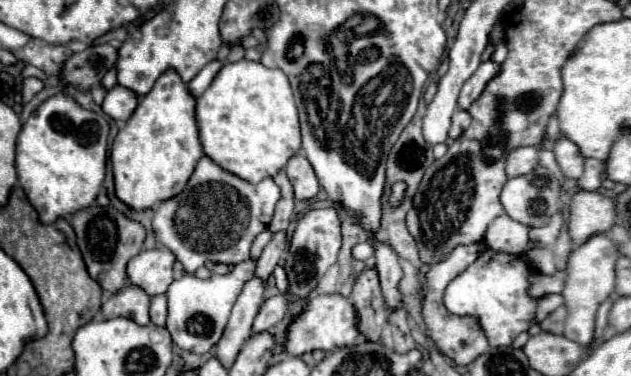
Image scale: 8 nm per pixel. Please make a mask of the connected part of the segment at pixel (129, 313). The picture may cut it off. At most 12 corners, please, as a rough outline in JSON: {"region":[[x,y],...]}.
{"region":[[127,285],[103,299],[105,321],[127,317],[149,325],[143,289]]}

